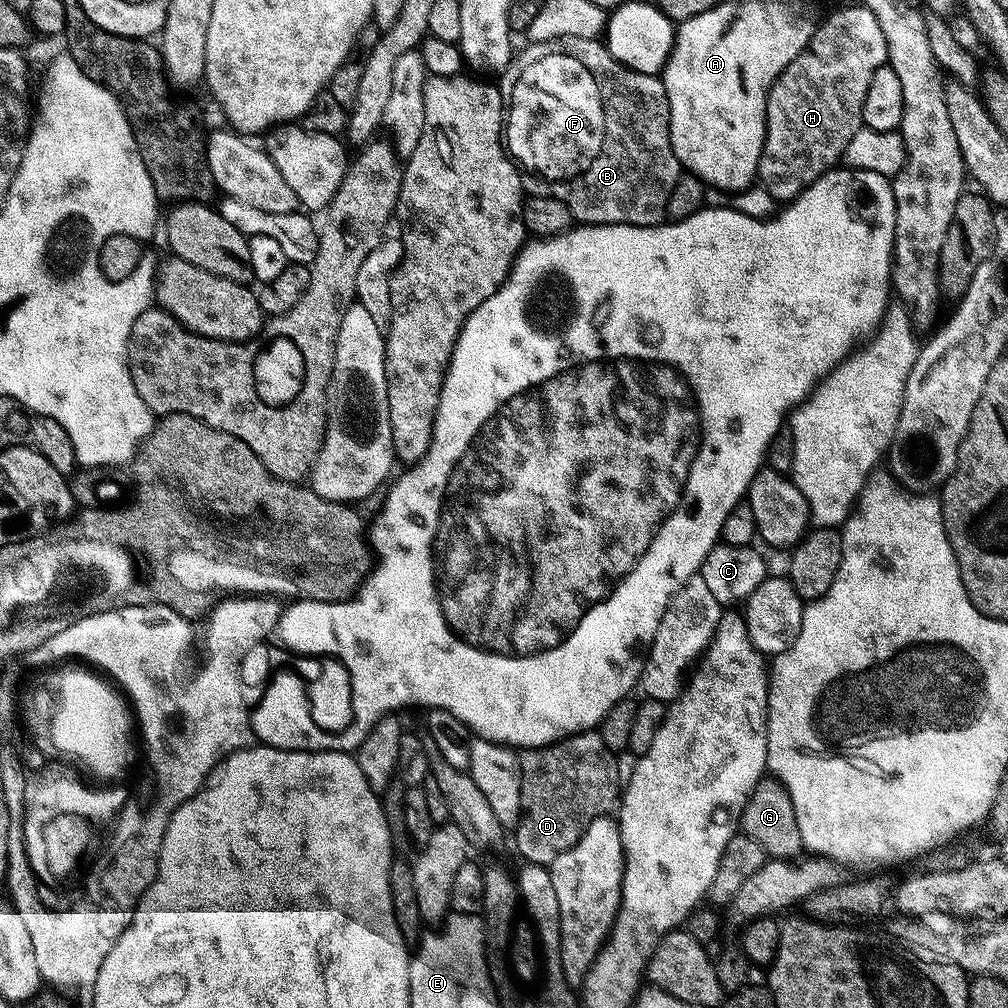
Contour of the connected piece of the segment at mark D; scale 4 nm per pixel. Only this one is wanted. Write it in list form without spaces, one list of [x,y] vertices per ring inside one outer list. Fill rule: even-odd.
[[[593,730],[591,732],[580,732],[578,735],[568,736],[566,739],[560,740],[558,743],[545,745],[544,747],[534,747],[536,748],[524,752],[521,751],[519,753],[520,773],[522,774],[522,806],[520,807],[519,822],[515,826],[514,835],[516,835],[516,846],[525,863],[549,867],[557,860],[560,854],[565,853],[568,849],[572,849],[577,844],[578,839],[581,838],[582,834],[589,828],[590,823],[594,822],[595,818],[609,815],[615,809],[615,806],[619,801],[622,787],[618,780],[617,755],[609,750],[605,742],[602,741],[599,731]]]

